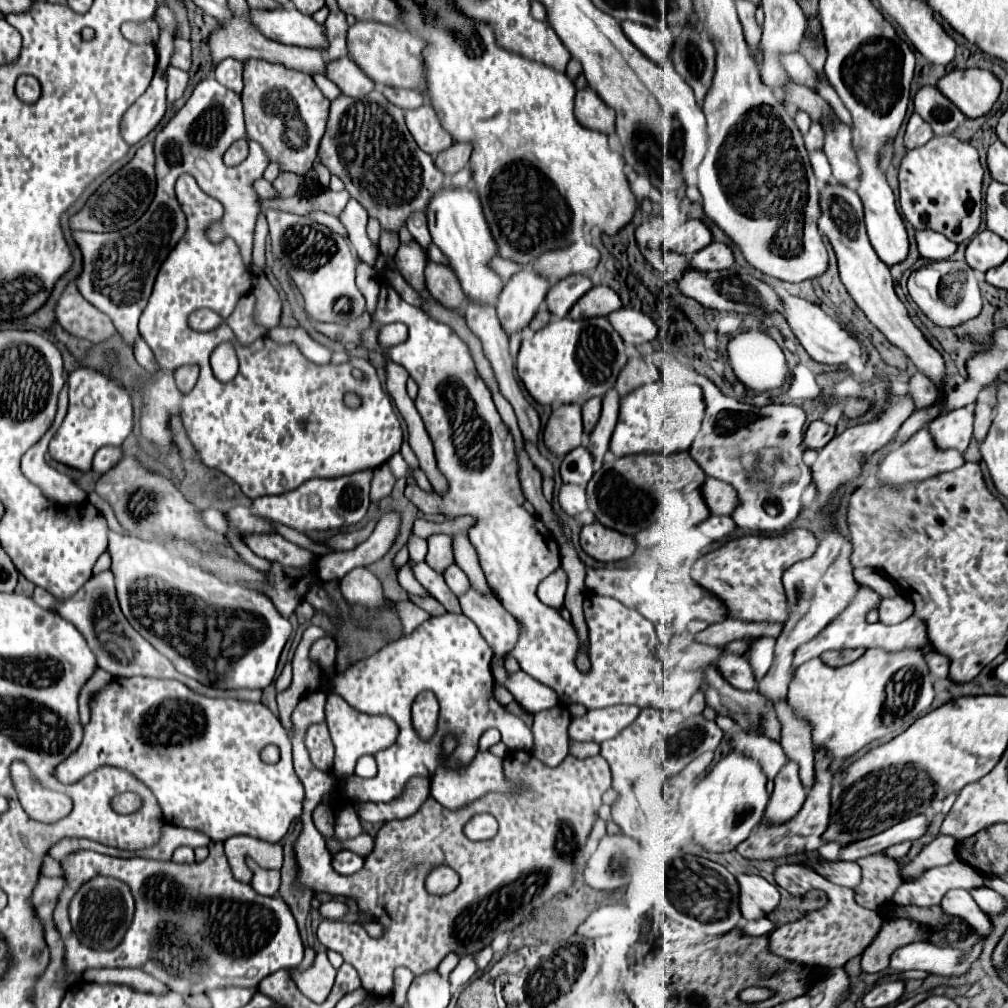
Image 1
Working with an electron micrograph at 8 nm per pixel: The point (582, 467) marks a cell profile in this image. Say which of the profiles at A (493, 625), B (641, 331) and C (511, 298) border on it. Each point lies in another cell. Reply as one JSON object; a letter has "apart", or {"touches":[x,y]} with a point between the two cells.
{"A":"apart","B":"apart","C":"apart"}

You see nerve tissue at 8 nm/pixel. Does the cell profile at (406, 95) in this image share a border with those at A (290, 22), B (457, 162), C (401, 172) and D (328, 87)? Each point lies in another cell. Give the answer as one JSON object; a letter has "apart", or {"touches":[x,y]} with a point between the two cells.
{"A":"apart","B":"apart","C":{"touches":[389,100]},"D":"apart"}

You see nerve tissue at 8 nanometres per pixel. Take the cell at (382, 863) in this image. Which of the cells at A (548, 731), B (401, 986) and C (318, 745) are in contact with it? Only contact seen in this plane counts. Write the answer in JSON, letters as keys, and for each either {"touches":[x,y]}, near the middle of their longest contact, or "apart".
{"A":{"touches":[544,762]},"B":{"touches":[393,977]},"C":{"touches":[308,750]}}

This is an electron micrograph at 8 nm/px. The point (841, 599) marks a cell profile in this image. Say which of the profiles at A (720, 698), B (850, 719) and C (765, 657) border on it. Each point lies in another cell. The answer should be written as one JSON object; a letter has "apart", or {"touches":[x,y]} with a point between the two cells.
{"A":{"touches":[764,696]},"B":{"touches":[789,683]},"C":{"touches":[772,661]}}

